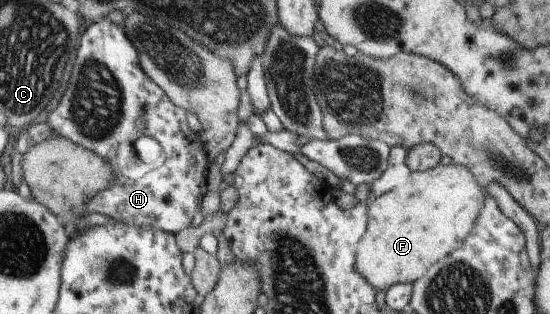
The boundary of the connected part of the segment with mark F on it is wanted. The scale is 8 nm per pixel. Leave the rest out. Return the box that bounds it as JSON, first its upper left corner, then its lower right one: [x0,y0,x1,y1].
[355,163,486,292]

